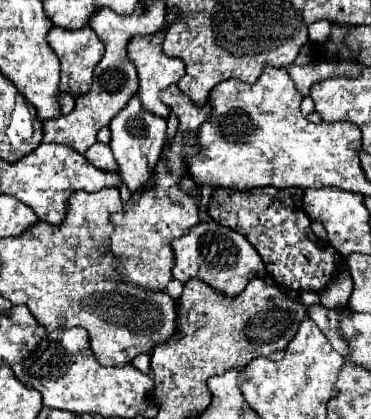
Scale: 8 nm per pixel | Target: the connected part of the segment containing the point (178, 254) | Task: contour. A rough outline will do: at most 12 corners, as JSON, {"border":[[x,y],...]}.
{"border":[[214,220],[172,242],[172,274],[234,298],[266,276],[254,246]]}

